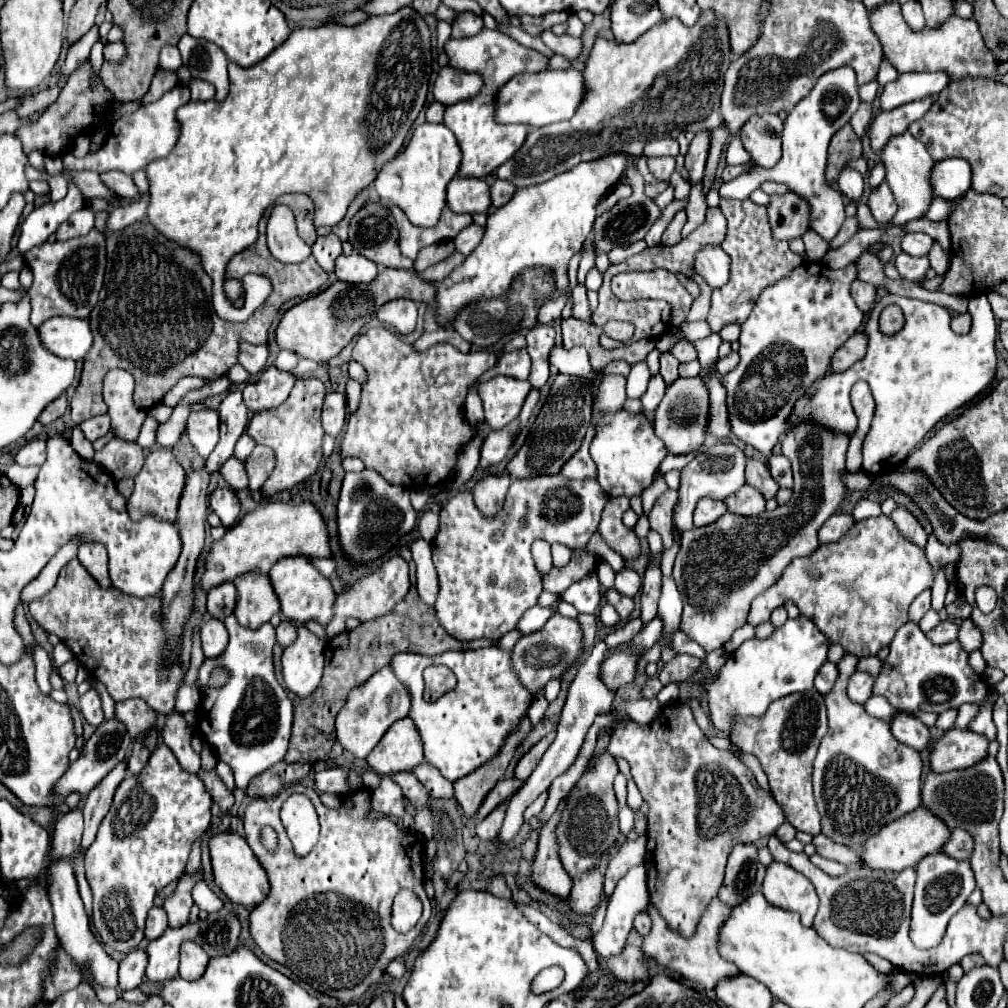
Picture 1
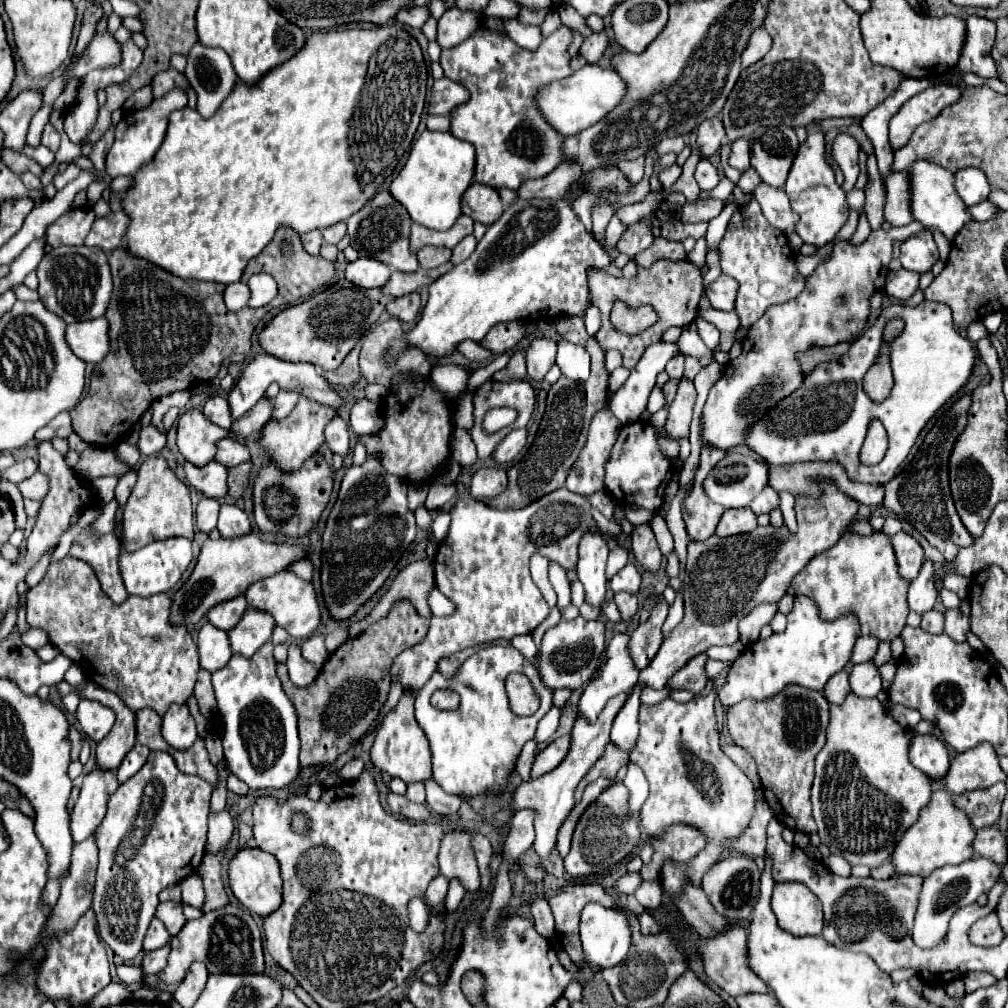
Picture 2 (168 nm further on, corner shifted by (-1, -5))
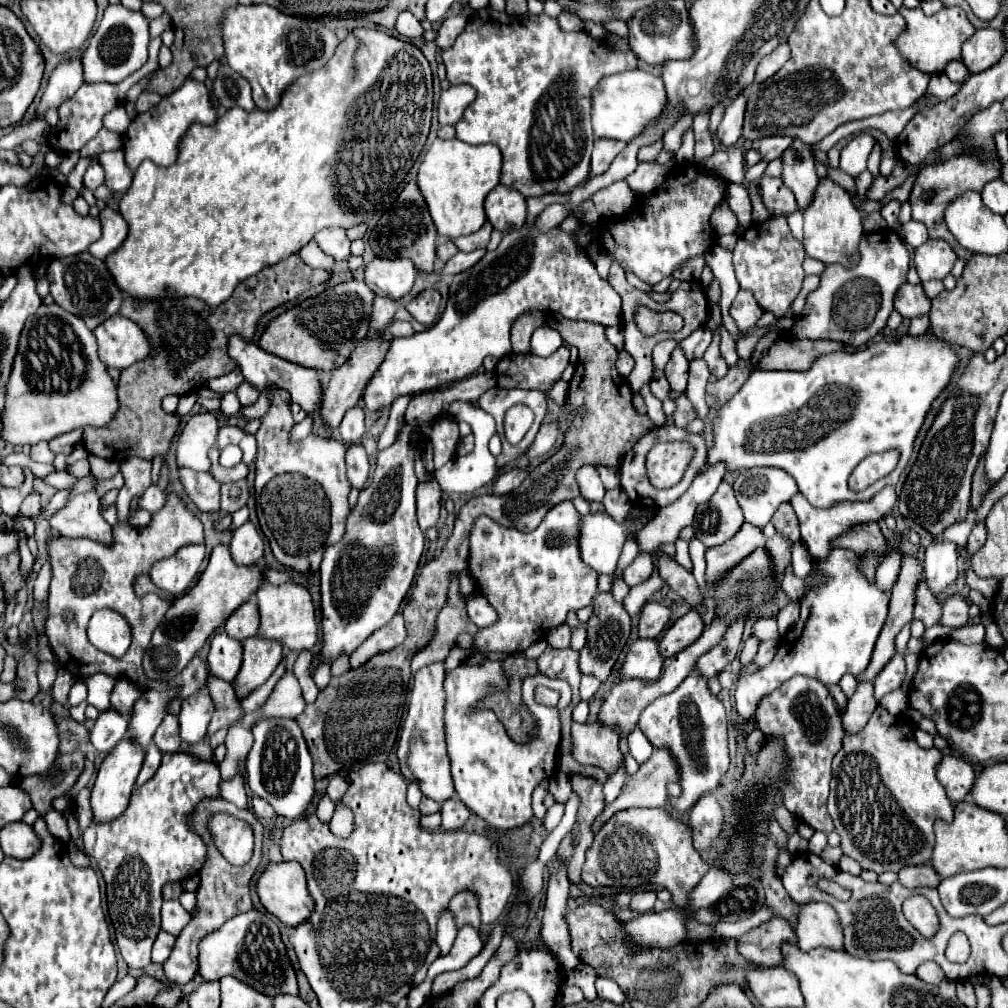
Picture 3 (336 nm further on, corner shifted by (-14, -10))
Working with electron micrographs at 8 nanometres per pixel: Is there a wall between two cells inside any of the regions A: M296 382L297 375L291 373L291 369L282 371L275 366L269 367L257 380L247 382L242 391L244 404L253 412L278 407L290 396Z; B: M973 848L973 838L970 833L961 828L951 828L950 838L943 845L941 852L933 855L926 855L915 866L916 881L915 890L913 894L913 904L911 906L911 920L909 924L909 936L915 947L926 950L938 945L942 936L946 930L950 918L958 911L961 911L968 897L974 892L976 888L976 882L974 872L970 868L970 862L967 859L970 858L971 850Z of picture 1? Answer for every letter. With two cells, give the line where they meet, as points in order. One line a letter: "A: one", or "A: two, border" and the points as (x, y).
A: one
B: two, border (941, 852), (954, 857), (966, 860)

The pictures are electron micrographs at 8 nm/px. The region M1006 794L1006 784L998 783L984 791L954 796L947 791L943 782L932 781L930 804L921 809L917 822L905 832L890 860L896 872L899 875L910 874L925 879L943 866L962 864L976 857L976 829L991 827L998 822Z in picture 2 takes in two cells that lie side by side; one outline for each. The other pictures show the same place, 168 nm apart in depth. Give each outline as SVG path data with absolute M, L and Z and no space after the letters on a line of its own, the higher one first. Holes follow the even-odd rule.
M932 781L930 804L921 809L917 822L905 832L890 860L899 875L910 874L925 879L943 866L962 864L976 857L976 829L969 815L955 805L954 799L943 782Z
M998 783L984 791L965 792L955 796L954 801L957 807L969 815L975 829L982 829L998 822L1006 794L1006 784Z

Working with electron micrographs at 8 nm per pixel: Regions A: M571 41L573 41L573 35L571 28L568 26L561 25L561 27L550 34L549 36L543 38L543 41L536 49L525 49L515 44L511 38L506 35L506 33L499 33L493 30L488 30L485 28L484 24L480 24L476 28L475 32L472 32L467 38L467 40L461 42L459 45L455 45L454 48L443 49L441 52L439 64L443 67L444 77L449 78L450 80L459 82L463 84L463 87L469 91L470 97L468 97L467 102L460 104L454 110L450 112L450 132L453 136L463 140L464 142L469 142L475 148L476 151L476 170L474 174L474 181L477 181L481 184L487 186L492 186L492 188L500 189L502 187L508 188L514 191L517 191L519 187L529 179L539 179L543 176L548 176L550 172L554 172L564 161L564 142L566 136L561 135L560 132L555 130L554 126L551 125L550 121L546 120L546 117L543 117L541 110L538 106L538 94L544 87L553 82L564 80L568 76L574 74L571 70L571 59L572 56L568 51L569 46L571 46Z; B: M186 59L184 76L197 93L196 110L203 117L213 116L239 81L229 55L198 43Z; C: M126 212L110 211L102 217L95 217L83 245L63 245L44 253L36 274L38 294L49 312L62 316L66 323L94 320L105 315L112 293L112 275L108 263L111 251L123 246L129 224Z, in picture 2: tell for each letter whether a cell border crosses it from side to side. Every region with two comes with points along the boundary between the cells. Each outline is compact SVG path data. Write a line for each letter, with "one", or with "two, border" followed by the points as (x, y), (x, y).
A: one
B: one
C: two, border (83, 245), (97, 247), (108, 256)

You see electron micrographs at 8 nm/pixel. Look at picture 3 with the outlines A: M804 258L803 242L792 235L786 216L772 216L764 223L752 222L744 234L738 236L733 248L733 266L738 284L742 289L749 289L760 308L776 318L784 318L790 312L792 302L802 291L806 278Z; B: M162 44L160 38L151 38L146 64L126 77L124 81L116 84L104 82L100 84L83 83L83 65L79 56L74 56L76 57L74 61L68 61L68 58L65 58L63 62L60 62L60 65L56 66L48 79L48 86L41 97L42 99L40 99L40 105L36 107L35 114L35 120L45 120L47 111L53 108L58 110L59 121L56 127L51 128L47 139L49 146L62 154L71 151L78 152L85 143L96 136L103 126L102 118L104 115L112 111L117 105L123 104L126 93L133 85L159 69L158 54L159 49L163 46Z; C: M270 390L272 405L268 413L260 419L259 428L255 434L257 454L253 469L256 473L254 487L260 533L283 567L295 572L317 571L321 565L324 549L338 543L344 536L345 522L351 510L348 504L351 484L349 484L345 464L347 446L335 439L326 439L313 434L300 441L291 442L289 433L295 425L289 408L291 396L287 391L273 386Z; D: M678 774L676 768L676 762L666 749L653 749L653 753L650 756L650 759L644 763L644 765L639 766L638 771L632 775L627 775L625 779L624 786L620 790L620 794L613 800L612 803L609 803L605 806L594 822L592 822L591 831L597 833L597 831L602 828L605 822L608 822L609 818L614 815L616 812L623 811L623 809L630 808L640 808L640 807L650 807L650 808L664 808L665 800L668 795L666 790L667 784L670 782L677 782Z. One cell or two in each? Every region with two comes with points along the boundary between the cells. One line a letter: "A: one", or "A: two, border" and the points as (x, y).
A: one
B: two, border (83, 84), (71, 97), (68, 97), (56, 108)
C: one
D: one

